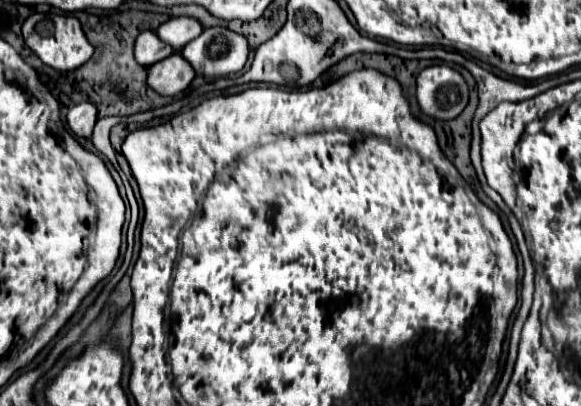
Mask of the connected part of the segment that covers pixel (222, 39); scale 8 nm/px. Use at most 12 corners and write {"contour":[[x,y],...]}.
{"contour":[[221,26],[181,50],[197,76],[239,72],[245,38]]}

